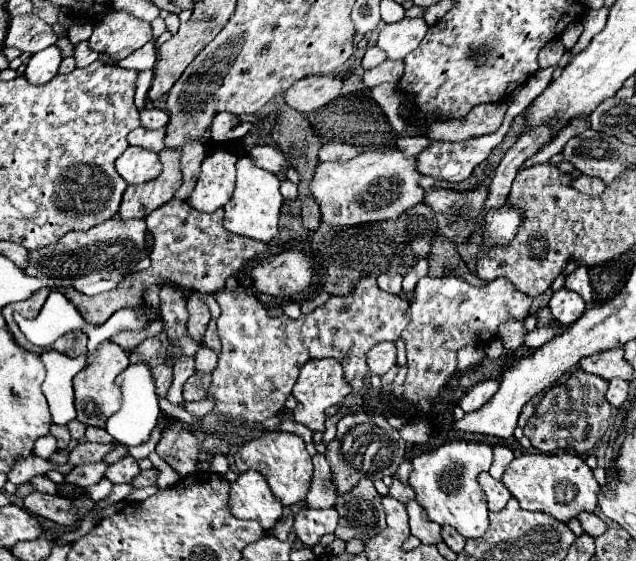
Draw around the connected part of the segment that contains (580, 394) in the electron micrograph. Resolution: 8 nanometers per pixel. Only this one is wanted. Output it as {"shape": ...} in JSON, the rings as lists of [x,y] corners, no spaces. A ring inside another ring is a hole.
{"shape":[[[576,370],[564,384],[554,384],[546,390],[536,406],[536,412],[528,418],[524,426],[524,436],[530,438],[532,446],[540,452],[560,452],[572,450],[584,454],[592,450],[604,436],[608,422],[612,418],[612,406],[604,398],[608,382],[596,374]]]}

